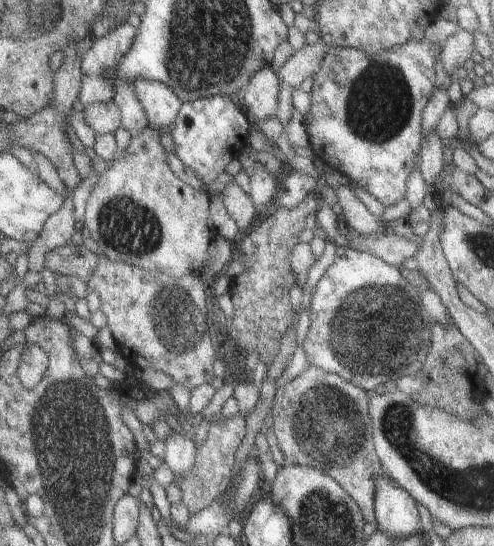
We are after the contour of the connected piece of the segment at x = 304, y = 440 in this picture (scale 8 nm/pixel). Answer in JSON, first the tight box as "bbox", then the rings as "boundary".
{"bbox":[268,366,385,524],"boundary":[[[308,366],[297,377],[279,386],[272,399],[268,424],[272,426],[277,445],[284,458],[283,465],[299,464],[321,470],[339,487],[346,491],[361,510],[367,523],[375,524],[374,519],[374,479],[385,476],[372,442],[370,417],[367,411],[368,398],[365,390],[344,380],[337,374]]]}

